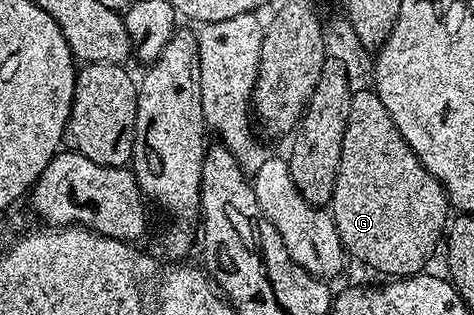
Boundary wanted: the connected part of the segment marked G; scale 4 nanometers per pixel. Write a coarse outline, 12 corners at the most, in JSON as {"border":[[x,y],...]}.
{"border":[[373,88],[352,92],[334,214],[347,254],[423,272],[452,213]]}

